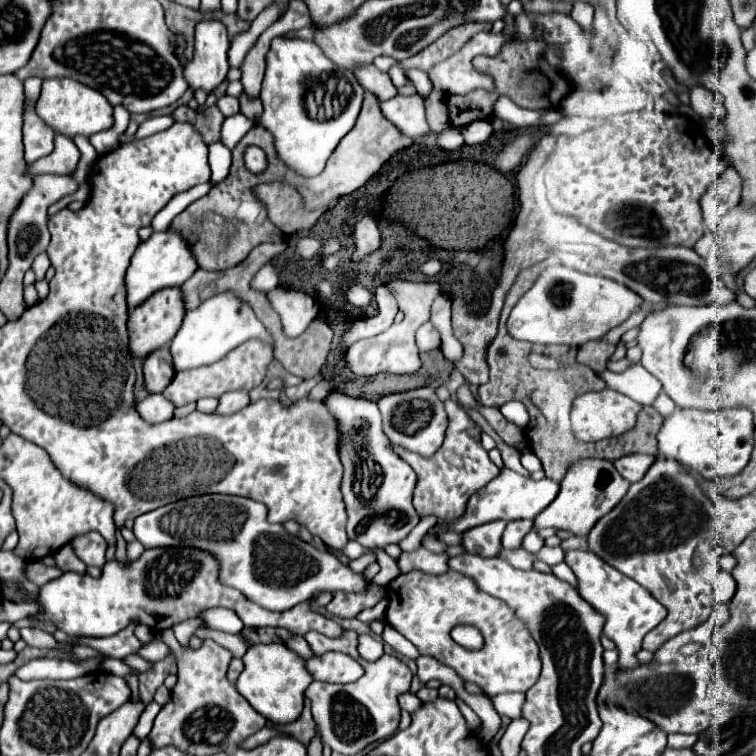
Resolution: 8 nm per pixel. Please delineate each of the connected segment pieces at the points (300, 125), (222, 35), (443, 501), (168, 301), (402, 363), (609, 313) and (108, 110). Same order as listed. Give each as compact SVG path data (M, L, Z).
M273 38L271 48L267 52L267 70L265 70L265 80L263 80L263 88L261 88L261 102L263 102L263 114L256 121L249 120L241 112L234 116L225 118L221 128L221 142L225 146L229 146L232 150L244 135L253 126L263 126L265 130L269 130L275 138L275 148L279 152L279 158L291 166L295 172L299 172L301 176L315 176L323 170L327 158L333 154L333 150L337 148L337 144L341 142L341 138L355 126L355 120L359 116L361 110L361 102L363 102L363 94L365 90L359 86L359 82L355 80L355 76L349 70L341 68L341 74L349 80L349 84L353 86L353 96L349 98L347 106L343 108L343 112L331 120L313 120L307 116L305 110L305 92L307 92L307 78L309 76L319 76L319 74L331 74L331 72L339 72L339 66L335 66L315 42L309 40L297 40L297 38Z
M203 20L195 26L195 52L191 64L185 64L187 82L193 90L215 90L227 76L227 28L217 20Z
M447 400L445 410L449 416L449 428L439 452L435 452L429 458L423 458L415 452L403 450L401 446L393 446L395 454L403 458L417 472L419 484L415 486L415 494L413 494L413 506L417 514L421 518L437 516L437 524L443 524L443 526L461 518L465 514L471 494L479 492L485 484L489 484L501 472L491 462L487 450L481 446L481 428L469 418L463 406L457 404L455 400Z
M163 288L149 296L141 306L129 312L129 336L131 336L131 352L133 356L145 358L155 348L161 348L173 340L177 330L181 328L183 316L185 316L185 302L181 288Z
M417 310L415 314L409 314L405 316L405 320L401 324L393 324L387 332L383 334L377 334L373 338L367 338L367 340L357 340L349 350L347 350L347 366L353 374L361 376L361 378L371 378L379 372L389 372L394 374L411 374L417 372L419 366L421 366L421 360L419 360L419 352L417 352L417 344L415 344L415 332L417 328L429 320L429 312L421 312Z
M555 264L543 270L539 280L533 284L533 288L511 310L511 316L507 320L507 332L511 334L511 338L533 342L533 344L573 344L573 340L577 342L577 338L573 336L583 336L583 324L587 324L585 334L603 336L615 326L623 324L633 312L641 308L641 304L643 304L643 298L619 282L611 282L609 278L603 278L603 276L591 276L591 274L571 270L563 264Z
M47 78L43 80L41 96L37 100L37 114L57 132L65 134L69 138L83 134L93 136L101 130L107 130L113 126L113 106L99 94L97 90L83 86L81 82L75 82L71 78Z

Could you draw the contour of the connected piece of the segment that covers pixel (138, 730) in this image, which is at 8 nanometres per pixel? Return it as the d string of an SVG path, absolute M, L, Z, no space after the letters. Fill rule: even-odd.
M151 702L151 704L147 704L147 708L145 708L145 712L141 714L141 718L139 718L139 724L135 726L135 730L133 730L133 734L137 736L137 738L145 738L145 736L149 736L149 732L151 732L151 728L153 728L153 720L155 720L155 716L157 716L157 712L161 710L161 706L157 704L157 702Z

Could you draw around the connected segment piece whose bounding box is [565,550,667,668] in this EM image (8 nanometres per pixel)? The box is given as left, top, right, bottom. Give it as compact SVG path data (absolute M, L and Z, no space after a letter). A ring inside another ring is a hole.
M567 550L565 562L577 576L577 592L607 618L603 634L611 638L617 644L619 650L619 662L617 668L633 668L637 666L635 654L641 650L641 642L647 632L651 632L665 616L667 610L661 606L653 596L647 594L635 580L627 578L613 566L607 566L599 556L595 556L591 550Z

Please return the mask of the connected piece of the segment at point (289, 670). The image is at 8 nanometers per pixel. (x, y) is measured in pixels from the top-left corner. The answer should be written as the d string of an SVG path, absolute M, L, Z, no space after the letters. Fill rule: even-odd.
M283 642L255 644L243 656L245 670L237 680L237 690L247 698L247 702L273 724L289 724L301 716L305 690L313 682L311 674L305 670L305 660L293 650L287 650Z

